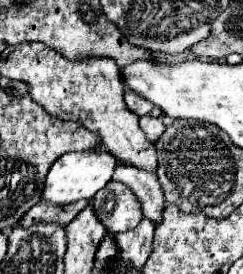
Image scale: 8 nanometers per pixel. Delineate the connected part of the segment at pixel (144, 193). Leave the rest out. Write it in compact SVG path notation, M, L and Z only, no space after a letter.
M115 163L115 171L113 171L113 179L125 183L141 201L143 205L143 215L155 223L161 221L161 213L163 213L163 191L161 185L157 181L155 173L149 173L145 169L133 167L129 163Z

